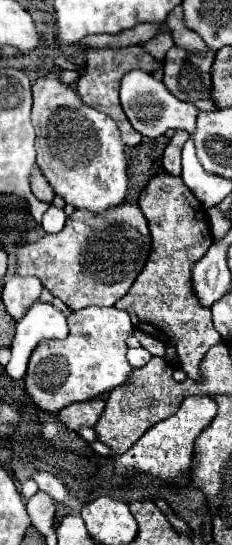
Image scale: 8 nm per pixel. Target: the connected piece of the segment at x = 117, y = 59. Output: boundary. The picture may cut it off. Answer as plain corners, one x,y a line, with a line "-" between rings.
141,44
119,48
119,50
111,50
111,48
109,50
107,48
87,50
85,58
87,58
85,60
87,70
77,82
77,92
79,92
79,96
85,104
89,104
91,108
101,110
103,114
109,114
119,124
119,130
121,130
121,136
123,136
123,142
125,142
125,116
121,116
121,108
119,108
119,82
129,70
147,68
147,72
155,72
163,66
163,62
155,60
149,52
145,52
145,48

